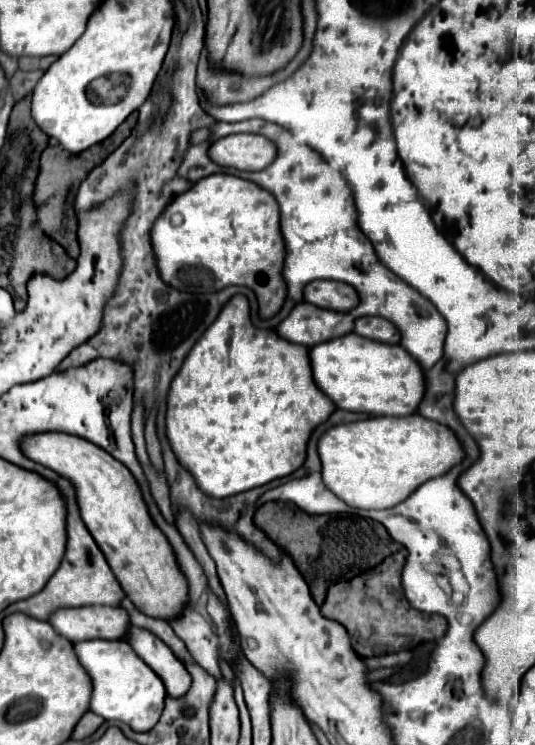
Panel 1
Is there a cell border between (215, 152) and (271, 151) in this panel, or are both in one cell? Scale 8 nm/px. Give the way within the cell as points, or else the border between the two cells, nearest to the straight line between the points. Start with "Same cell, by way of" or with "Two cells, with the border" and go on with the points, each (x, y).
Same cell, by way of (227, 158), (240, 153)

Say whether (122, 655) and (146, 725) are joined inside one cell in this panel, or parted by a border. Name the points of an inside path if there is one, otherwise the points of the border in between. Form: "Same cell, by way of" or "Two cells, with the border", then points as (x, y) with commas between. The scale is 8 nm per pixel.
Same cell, by way of (126, 703), (145, 720)

